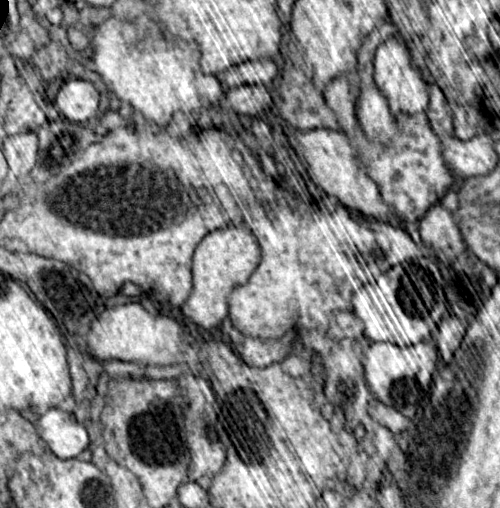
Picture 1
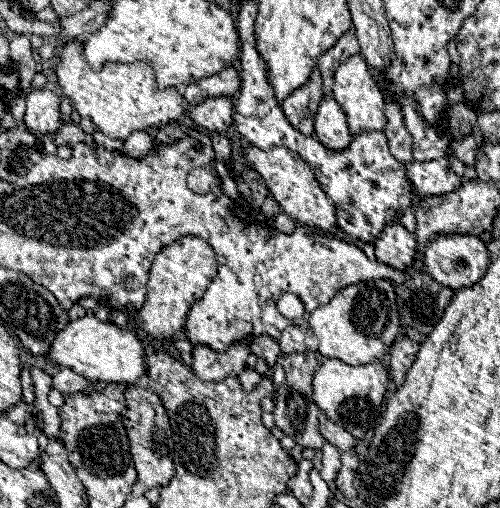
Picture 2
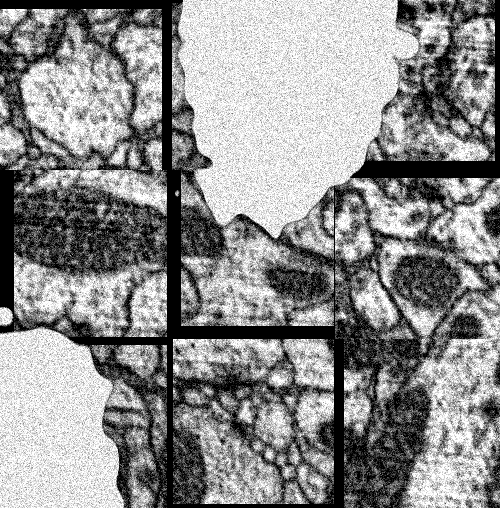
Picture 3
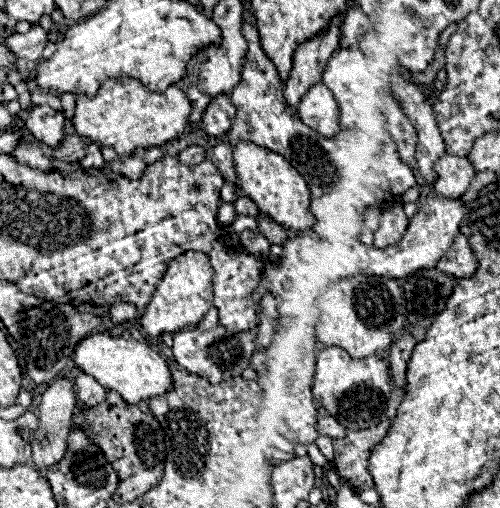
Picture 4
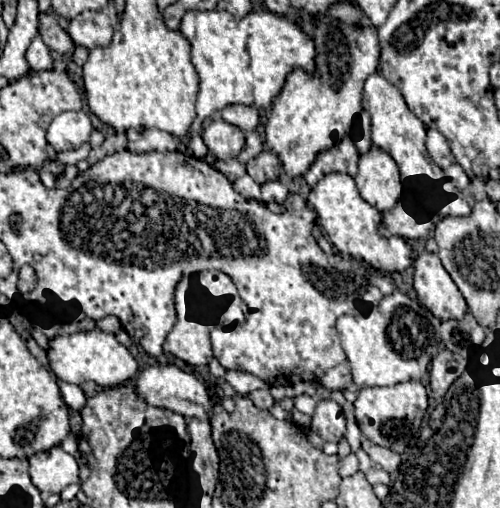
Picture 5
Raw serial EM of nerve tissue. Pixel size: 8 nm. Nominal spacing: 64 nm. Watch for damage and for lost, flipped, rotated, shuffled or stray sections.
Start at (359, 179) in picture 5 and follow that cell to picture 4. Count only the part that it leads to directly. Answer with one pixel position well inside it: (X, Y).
(319, 110)

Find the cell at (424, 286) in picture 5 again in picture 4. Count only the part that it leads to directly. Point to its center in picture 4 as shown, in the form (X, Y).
(394, 226)

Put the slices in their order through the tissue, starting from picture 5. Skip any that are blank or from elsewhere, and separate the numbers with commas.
5, 3, 1, 2, 4

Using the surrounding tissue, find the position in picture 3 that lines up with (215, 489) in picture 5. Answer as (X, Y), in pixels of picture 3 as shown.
(159, 501)

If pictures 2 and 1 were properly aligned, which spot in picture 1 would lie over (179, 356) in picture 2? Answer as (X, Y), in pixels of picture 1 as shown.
(226, 342)

